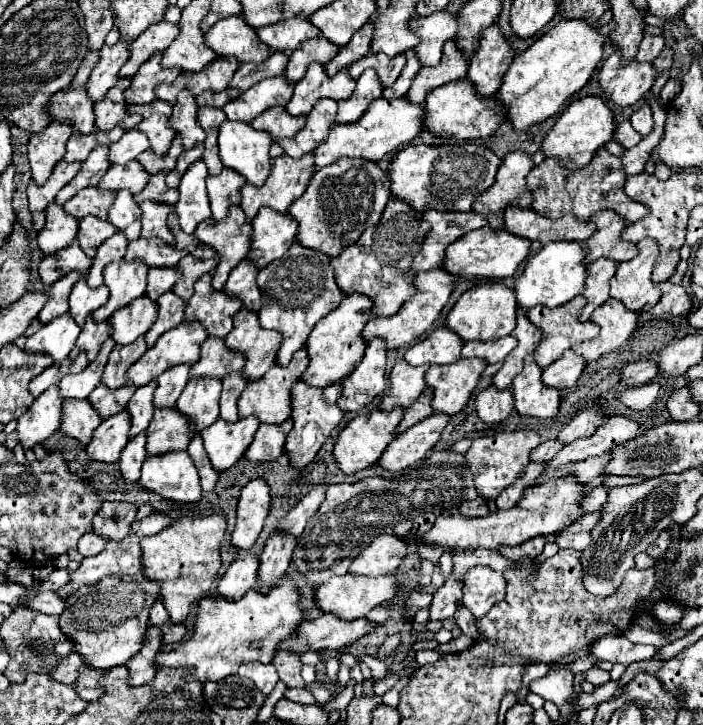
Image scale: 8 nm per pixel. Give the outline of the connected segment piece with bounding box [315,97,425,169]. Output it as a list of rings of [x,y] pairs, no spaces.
[[[379,97],[377,101],[373,101],[373,105],[369,105],[369,109],[361,115],[361,119],[357,119],[357,123],[353,125],[335,123],[331,127],[327,141],[323,141],[315,149],[315,167],[319,169],[331,165],[341,157],[363,157],[369,161],[379,161],[383,155],[395,151],[403,143],[417,137],[423,131],[423,123],[425,123],[425,109],[421,105],[409,103],[407,97],[399,97],[391,101]]]

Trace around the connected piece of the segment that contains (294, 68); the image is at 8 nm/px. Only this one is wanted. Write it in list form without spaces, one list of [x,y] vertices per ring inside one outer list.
[[[317,37],[317,39],[309,39],[305,43],[301,43],[289,57],[289,65],[285,69],[285,77],[291,81],[291,83],[297,83],[305,71],[307,71],[307,65],[317,61],[317,63],[327,63],[331,61],[335,55],[339,53],[339,47],[333,45],[331,41],[325,41],[323,37]]]

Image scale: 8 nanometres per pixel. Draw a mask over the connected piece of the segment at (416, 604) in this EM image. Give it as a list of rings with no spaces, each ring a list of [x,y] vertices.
[[[413,591],[411,597],[407,599],[407,611],[405,611],[405,617],[407,617],[407,619],[413,617],[413,613],[415,613],[417,609],[429,609],[429,607],[431,607],[431,601],[433,601],[433,595],[431,595],[431,593],[421,595],[421,593]]]

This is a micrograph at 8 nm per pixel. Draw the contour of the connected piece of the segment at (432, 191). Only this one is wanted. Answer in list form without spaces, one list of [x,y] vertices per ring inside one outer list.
[[[409,145],[391,161],[391,191],[393,197],[405,199],[417,211],[469,211],[473,201],[493,185],[499,165],[501,159],[485,145]]]

